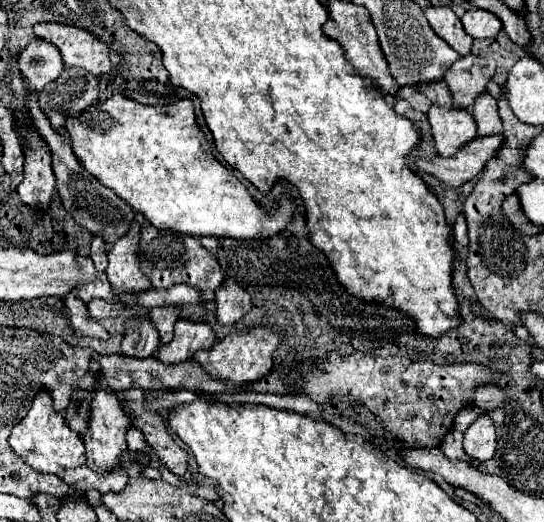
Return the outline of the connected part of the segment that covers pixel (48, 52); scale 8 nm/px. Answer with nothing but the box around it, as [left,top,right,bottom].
[19,38,65,92]

